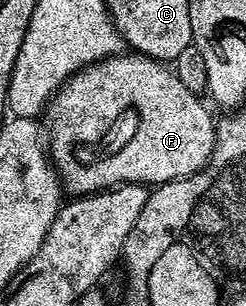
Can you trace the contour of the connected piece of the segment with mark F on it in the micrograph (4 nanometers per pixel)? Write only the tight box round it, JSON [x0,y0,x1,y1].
[45,53,217,196]

